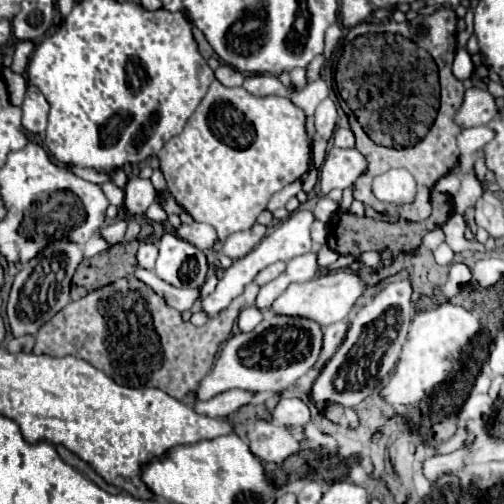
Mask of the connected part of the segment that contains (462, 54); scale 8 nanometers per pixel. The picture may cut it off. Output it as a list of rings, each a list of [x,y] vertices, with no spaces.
[[[459,48],[454,57],[454,65],[452,65],[452,73],[456,79],[462,81],[462,71],[474,71],[474,65],[471,56],[466,49]]]

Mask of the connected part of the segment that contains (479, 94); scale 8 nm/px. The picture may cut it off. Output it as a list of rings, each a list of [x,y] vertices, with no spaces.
[[[472,87],[466,91],[464,103],[462,103],[458,115],[454,117],[454,121],[460,127],[474,127],[474,125],[488,123],[496,113],[498,113],[496,99],[486,89]]]

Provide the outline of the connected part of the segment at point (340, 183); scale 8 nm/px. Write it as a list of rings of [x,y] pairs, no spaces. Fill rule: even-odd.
[[[332,147],[326,155],[324,165],[320,167],[322,193],[328,193],[332,189],[348,189],[360,175],[366,173],[366,165],[366,157],[356,147]]]

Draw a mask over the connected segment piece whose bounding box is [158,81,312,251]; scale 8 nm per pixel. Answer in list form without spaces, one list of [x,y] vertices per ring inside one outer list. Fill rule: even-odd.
[[[212,81],[198,109],[186,121],[184,131],[162,147],[158,161],[168,183],[168,191],[178,205],[188,211],[194,221],[208,223],[218,231],[218,245],[214,247],[218,251],[228,235],[246,231],[254,225],[256,217],[266,209],[272,193],[300,179],[310,169],[310,151],[306,115],[288,97],[256,97],[244,87],[230,89],[220,81]]]

